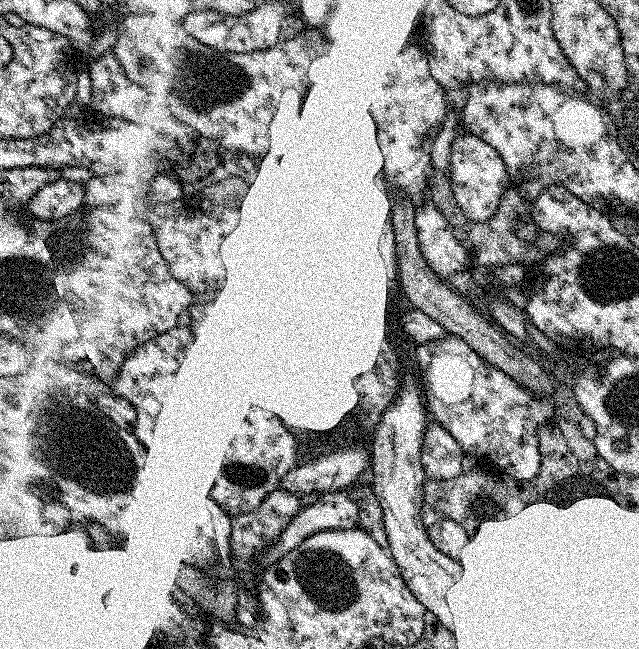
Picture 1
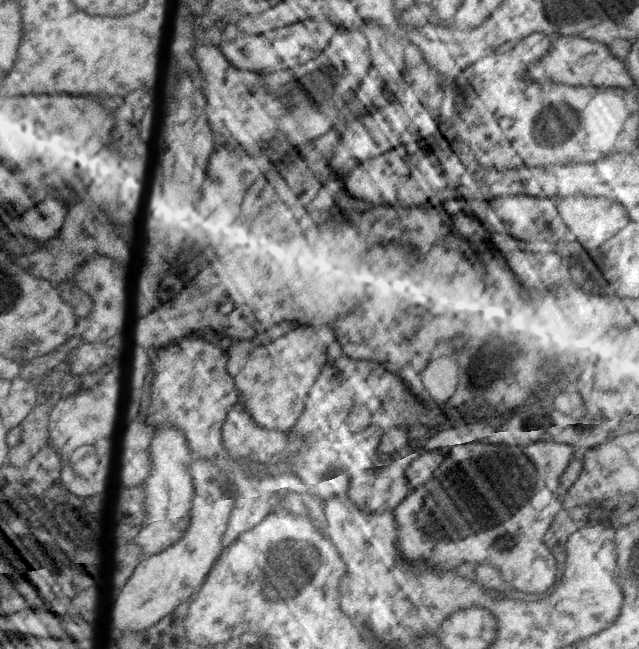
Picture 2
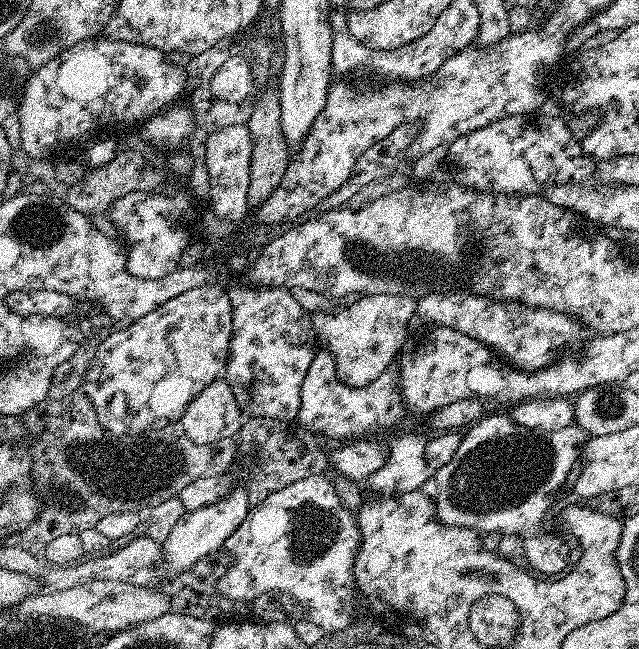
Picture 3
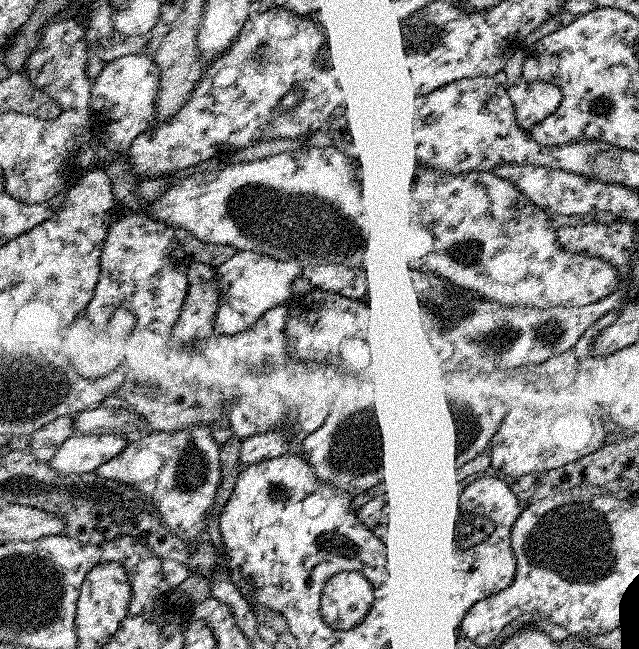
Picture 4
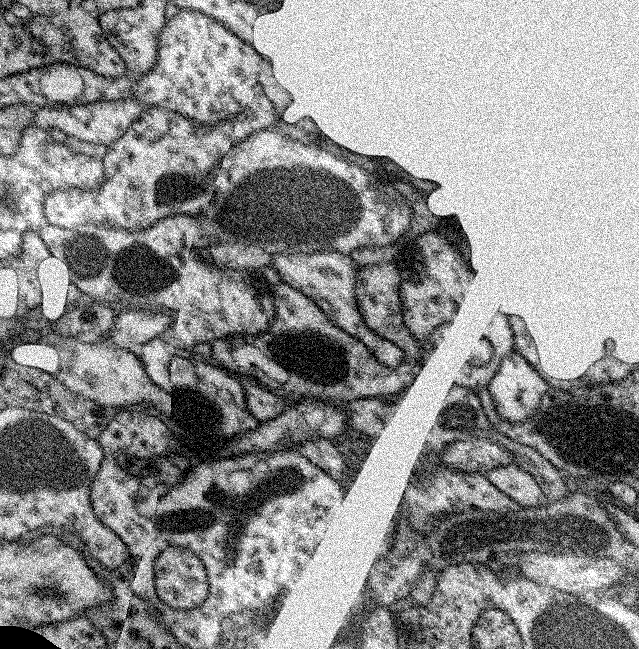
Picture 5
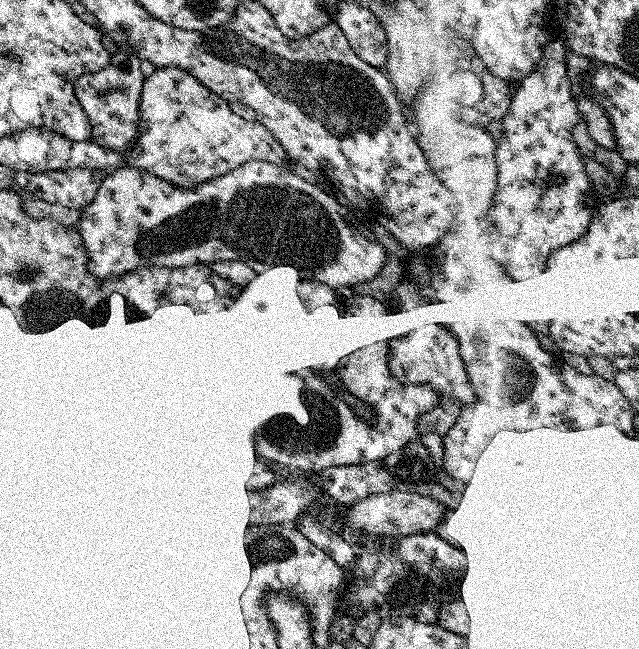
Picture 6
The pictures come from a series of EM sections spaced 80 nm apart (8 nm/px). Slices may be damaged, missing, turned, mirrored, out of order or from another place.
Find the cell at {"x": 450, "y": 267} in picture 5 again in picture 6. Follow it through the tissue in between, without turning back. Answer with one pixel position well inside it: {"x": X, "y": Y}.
{"x": 419, "y": 349}

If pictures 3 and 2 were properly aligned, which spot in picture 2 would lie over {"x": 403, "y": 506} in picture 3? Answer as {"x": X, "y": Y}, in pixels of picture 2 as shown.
{"x": 377, "y": 531}

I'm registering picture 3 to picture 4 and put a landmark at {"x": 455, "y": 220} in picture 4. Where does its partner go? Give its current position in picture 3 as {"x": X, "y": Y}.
{"x": 525, "y": 251}

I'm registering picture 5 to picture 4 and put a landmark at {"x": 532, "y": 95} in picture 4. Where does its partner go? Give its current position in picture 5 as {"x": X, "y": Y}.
{"x": 134, "y": 26}

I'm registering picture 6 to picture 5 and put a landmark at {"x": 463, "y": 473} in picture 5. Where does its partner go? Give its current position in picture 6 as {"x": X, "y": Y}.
{"x": 415, "y": 528}

